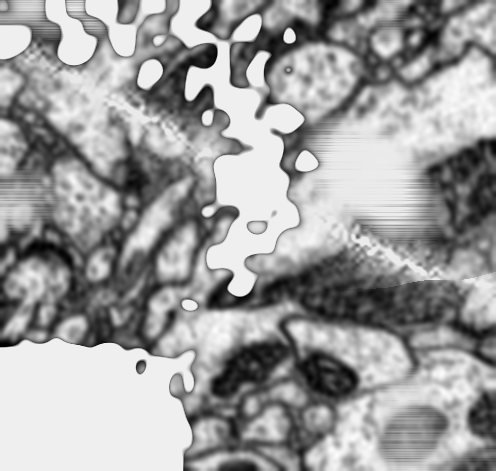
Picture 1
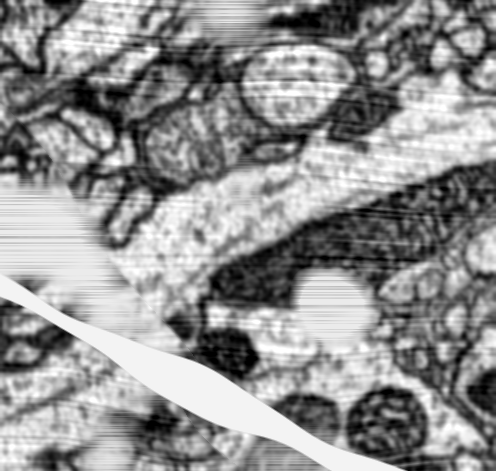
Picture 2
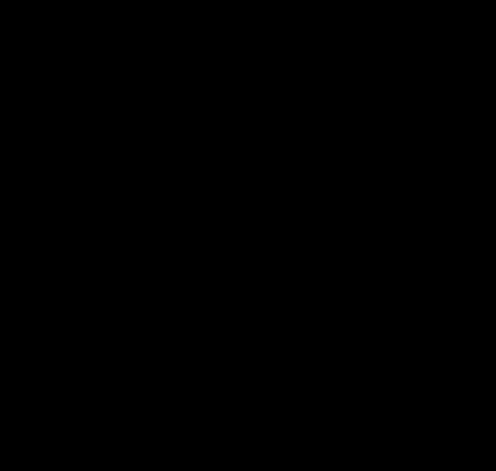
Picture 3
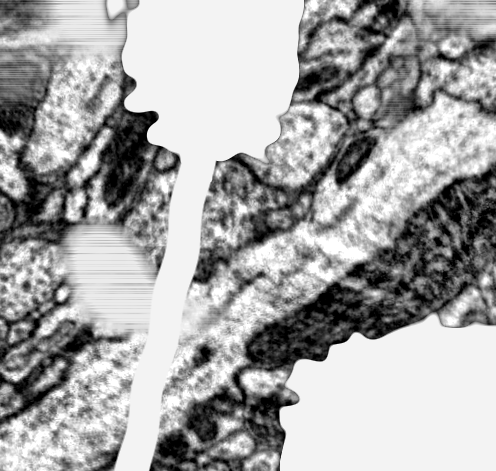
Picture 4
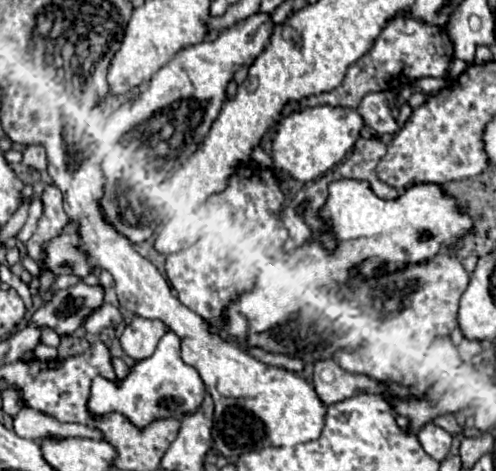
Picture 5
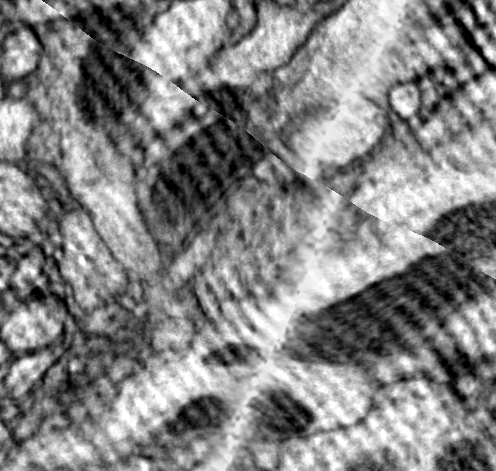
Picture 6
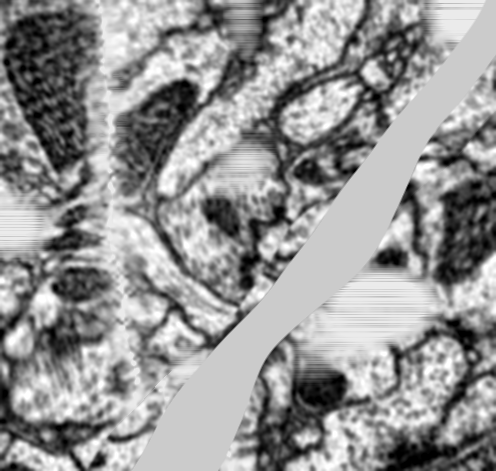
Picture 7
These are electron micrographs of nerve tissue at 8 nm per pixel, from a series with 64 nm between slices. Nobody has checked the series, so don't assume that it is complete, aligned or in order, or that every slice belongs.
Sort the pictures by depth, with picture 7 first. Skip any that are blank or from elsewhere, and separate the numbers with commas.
7, 5, 6, 1, 4, 2

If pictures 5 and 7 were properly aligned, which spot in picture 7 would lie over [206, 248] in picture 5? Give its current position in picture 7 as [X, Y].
[194, 195]

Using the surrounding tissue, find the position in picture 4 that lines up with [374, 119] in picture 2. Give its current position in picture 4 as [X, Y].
[368, 155]

